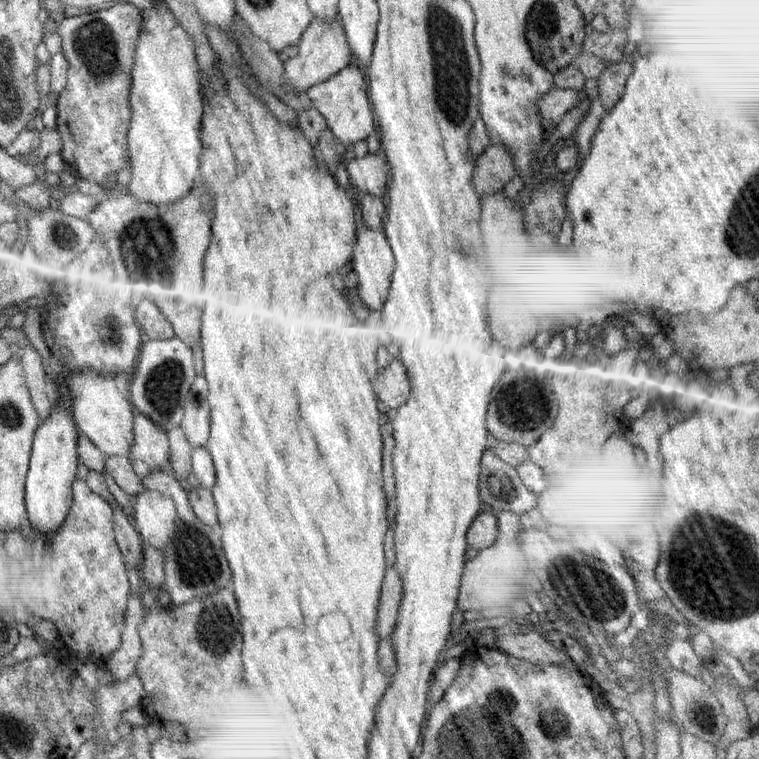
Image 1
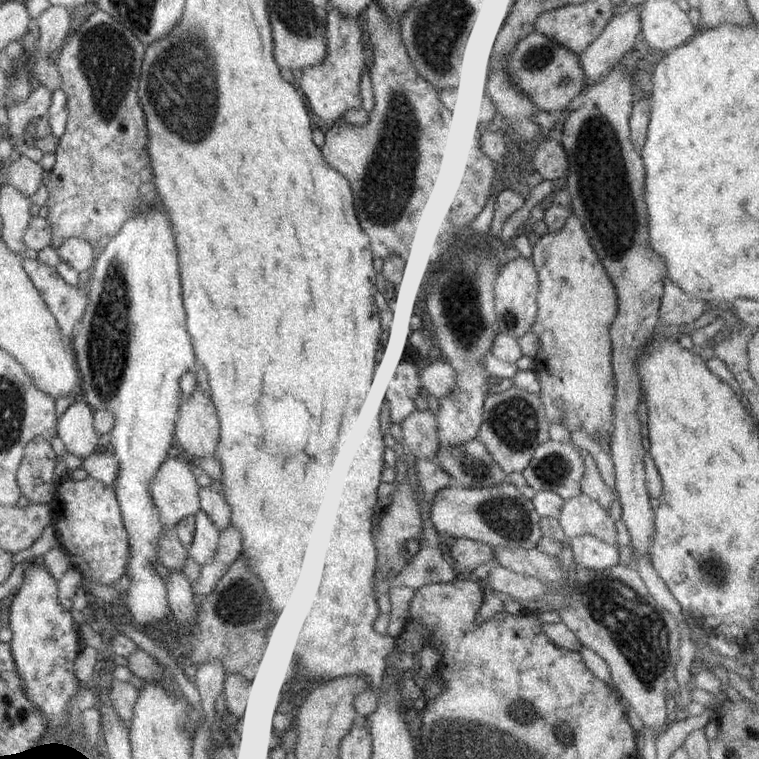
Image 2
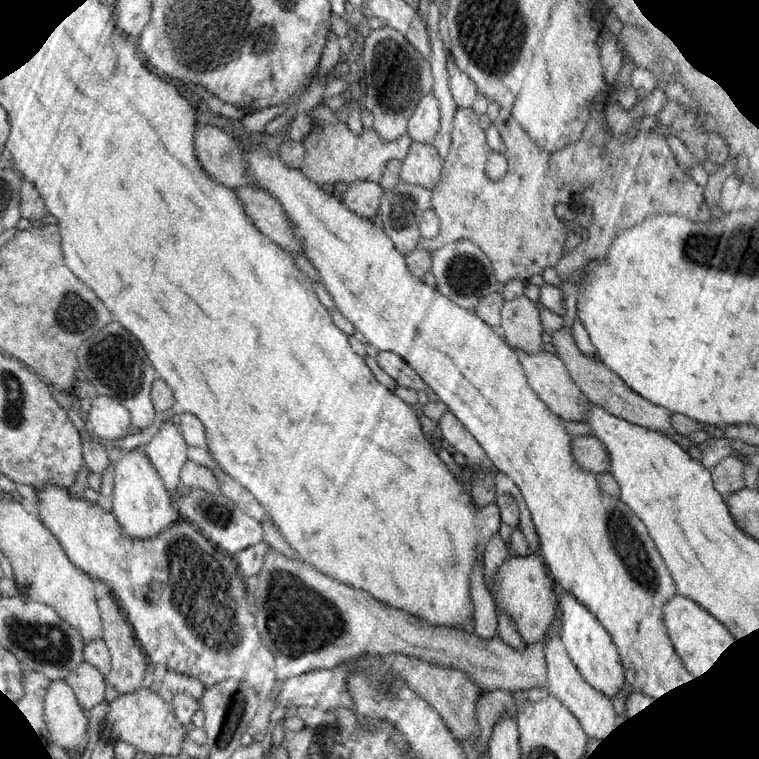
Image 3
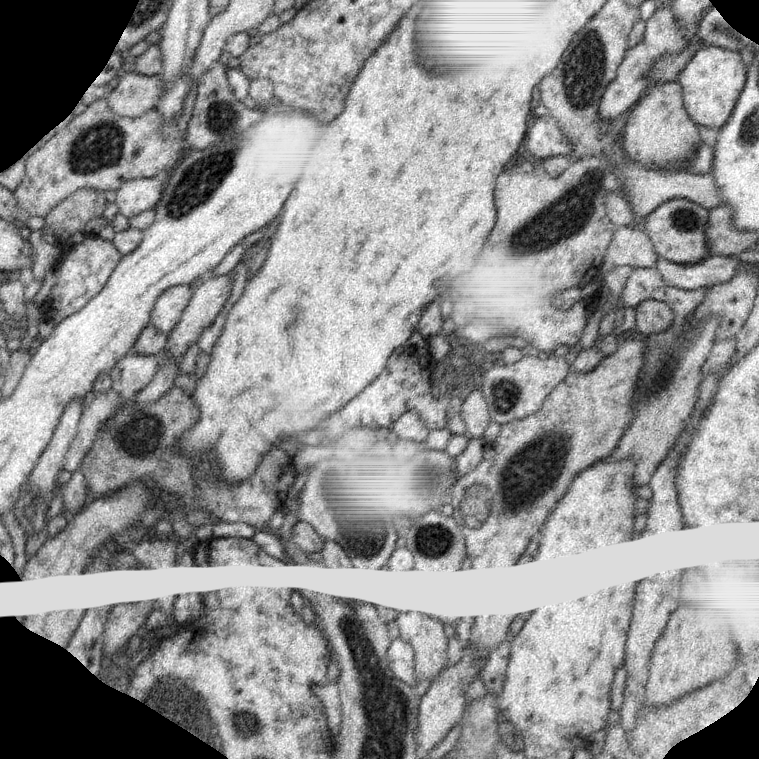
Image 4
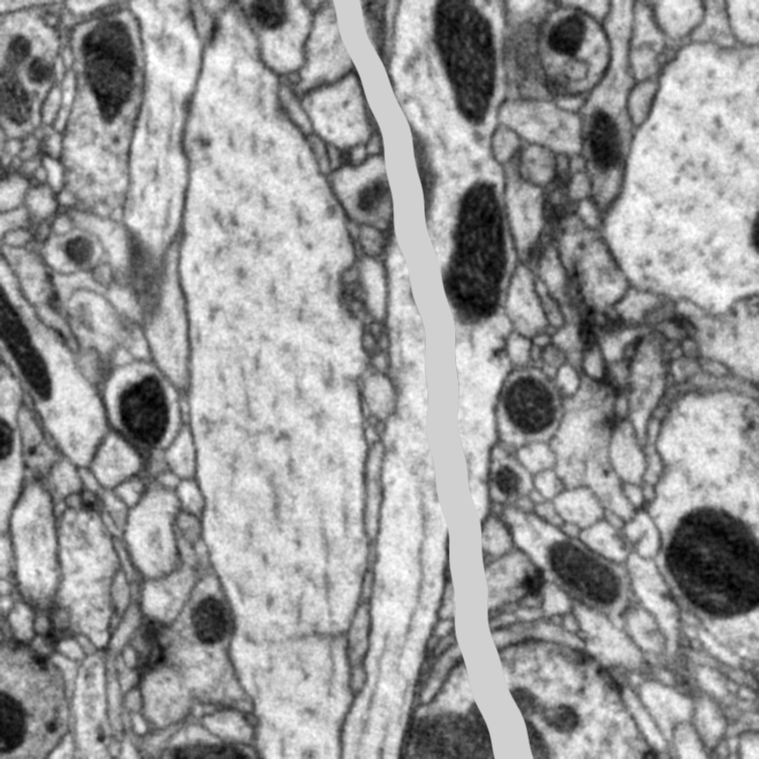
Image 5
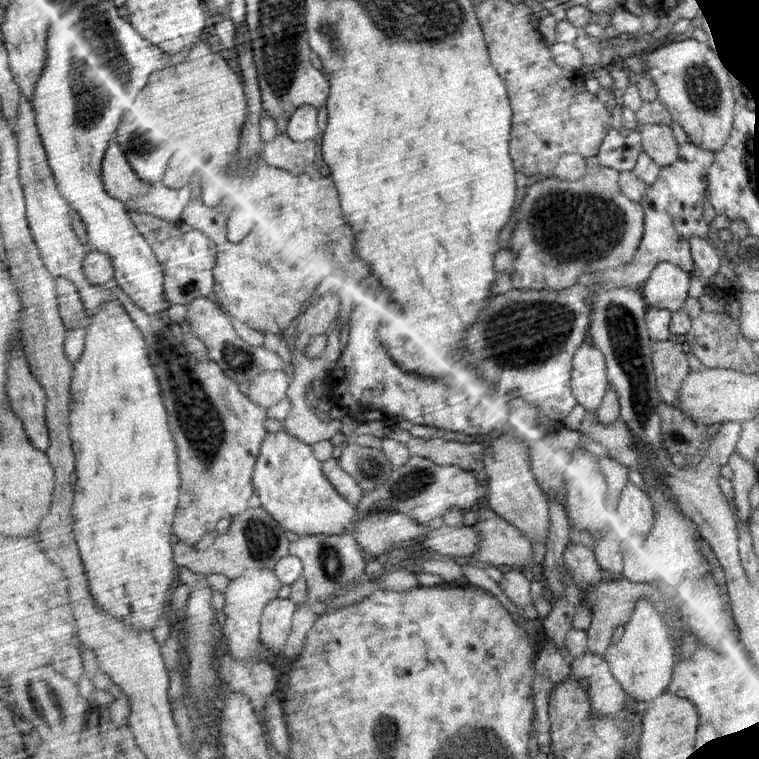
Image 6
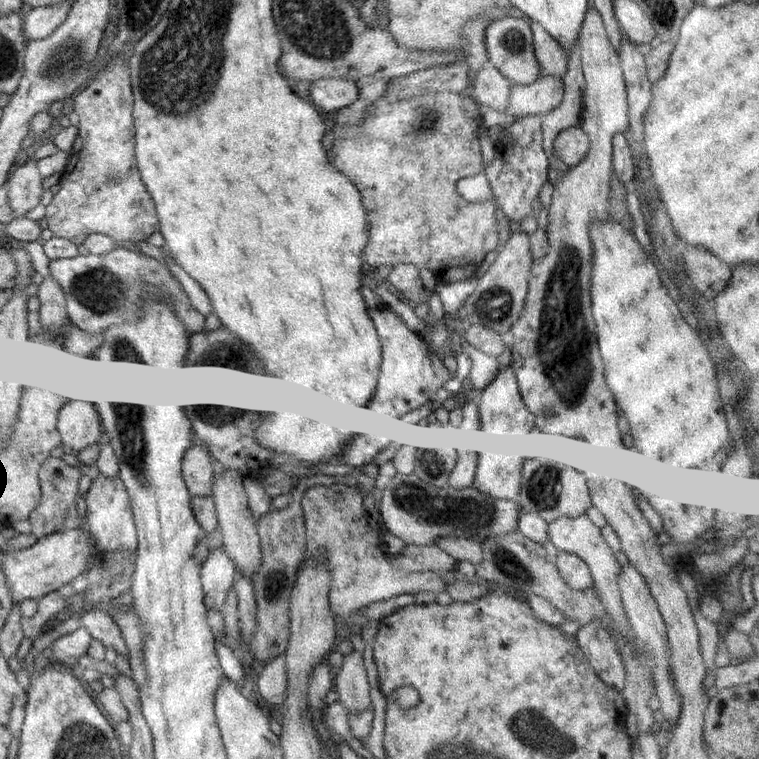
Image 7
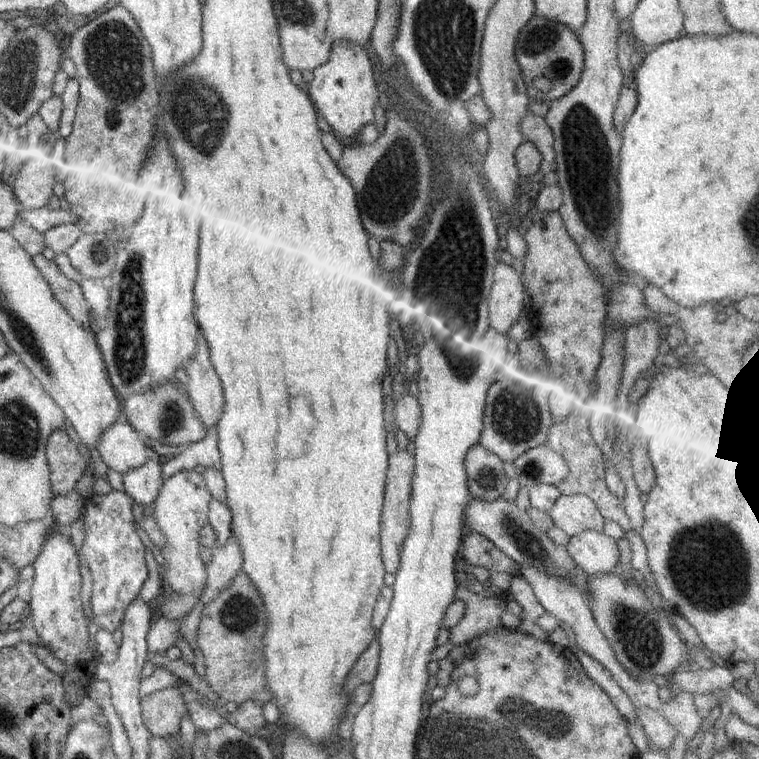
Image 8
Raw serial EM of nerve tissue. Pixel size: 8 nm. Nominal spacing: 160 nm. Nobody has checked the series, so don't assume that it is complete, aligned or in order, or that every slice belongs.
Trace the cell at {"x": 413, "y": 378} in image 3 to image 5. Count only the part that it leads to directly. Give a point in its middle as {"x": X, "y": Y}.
{"x": 379, "y": 394}

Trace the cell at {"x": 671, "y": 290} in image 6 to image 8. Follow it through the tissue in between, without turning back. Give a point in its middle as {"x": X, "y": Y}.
{"x": 120, "y": 447}

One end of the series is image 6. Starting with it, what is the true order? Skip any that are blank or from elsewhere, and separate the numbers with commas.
6, 7, 4, 2, 8, 5, 1, 3

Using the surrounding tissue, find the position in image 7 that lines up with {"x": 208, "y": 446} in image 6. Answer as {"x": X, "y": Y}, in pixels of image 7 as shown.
{"x": 560, "y": 365}

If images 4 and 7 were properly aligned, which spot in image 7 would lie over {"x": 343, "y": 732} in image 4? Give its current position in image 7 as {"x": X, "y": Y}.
{"x": 591, "y": 657}

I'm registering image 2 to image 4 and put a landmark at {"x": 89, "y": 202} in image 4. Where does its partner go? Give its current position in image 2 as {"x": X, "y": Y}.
{"x": 38, "y": 459}

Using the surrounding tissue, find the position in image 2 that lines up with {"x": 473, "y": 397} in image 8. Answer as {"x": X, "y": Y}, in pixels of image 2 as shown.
{"x": 481, "y": 399}

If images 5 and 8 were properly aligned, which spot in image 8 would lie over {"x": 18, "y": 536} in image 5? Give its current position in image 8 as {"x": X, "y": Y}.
{"x": 40, "y": 534}

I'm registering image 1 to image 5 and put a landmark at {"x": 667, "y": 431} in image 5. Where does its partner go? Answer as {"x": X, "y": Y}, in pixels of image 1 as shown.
{"x": 666, "y": 433}

